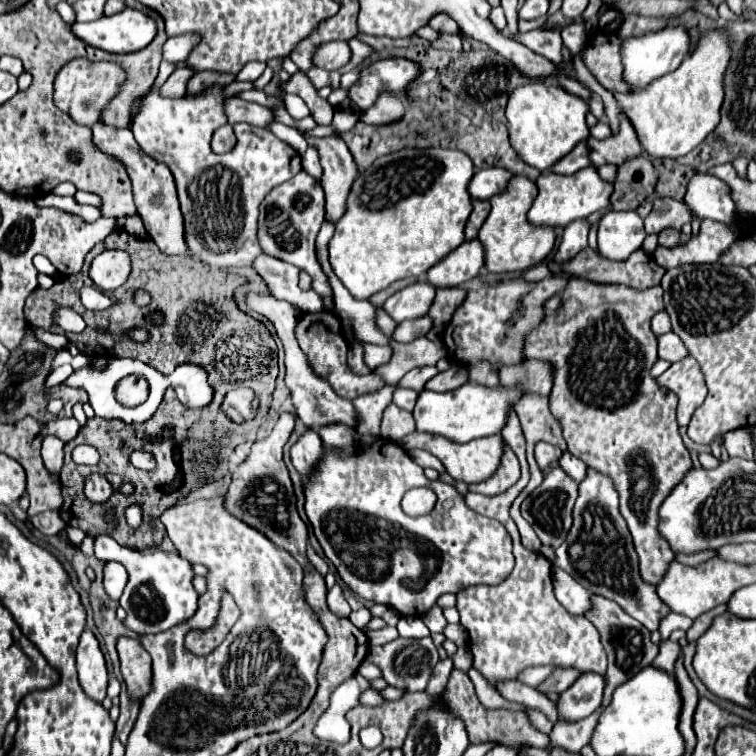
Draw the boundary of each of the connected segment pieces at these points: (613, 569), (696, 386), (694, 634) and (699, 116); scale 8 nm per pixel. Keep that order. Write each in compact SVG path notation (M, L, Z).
M589 470L579 486L579 498L573 508L573 526L567 540L557 548L555 564L569 572L581 586L617 602L629 616L639 620L647 630L657 630L659 622L671 614L671 608L657 596L653 584L645 582L639 572L639 556L623 516L619 514L619 496L607 476Z
M691 356L673 362L659 378L657 382L661 386L667 386L679 396L679 406L677 406L677 422L679 426L687 426L693 412L703 404L707 396L703 372Z
M721 606L721 608L715 608L713 612L709 612L709 614L705 614L705 616L699 616L699 618L693 622L693 626L687 630L687 640L689 640L689 642L695 642L701 634L705 634L705 632L709 630L713 618L719 616L719 614L723 614L725 610L727 610L727 608Z
M721 28L701 36L697 48L681 62L681 66L657 80L647 88L629 94L612 92L621 112L629 118L637 132L641 148L657 160L681 158L697 148L709 132L717 126L721 108L721 80L729 62L727 34Z

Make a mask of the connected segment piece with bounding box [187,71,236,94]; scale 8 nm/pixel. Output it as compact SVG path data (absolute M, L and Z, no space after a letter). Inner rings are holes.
M203 71L195 74L187 83L188 93L198 93L212 85L226 85L234 81L235 74Z

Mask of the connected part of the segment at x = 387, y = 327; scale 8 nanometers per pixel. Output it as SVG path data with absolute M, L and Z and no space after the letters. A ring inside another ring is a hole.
M379 308L379 312L377 312L377 324L379 324L379 328L381 328L387 336L391 336L391 334L393 334L393 328L397 326L397 324L385 314L385 310L381 310L381 308Z

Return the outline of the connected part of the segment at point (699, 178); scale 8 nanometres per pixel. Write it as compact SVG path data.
M697 172L685 194L685 204L697 212L699 218L713 218L721 222L737 222L737 208L729 196L729 186L707 172Z

